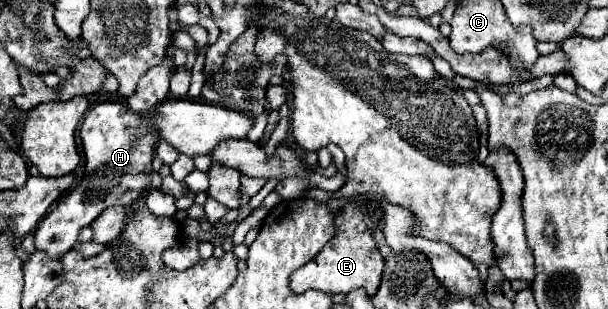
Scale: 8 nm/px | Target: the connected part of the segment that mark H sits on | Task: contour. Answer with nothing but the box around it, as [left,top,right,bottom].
[34,103,156,259]

